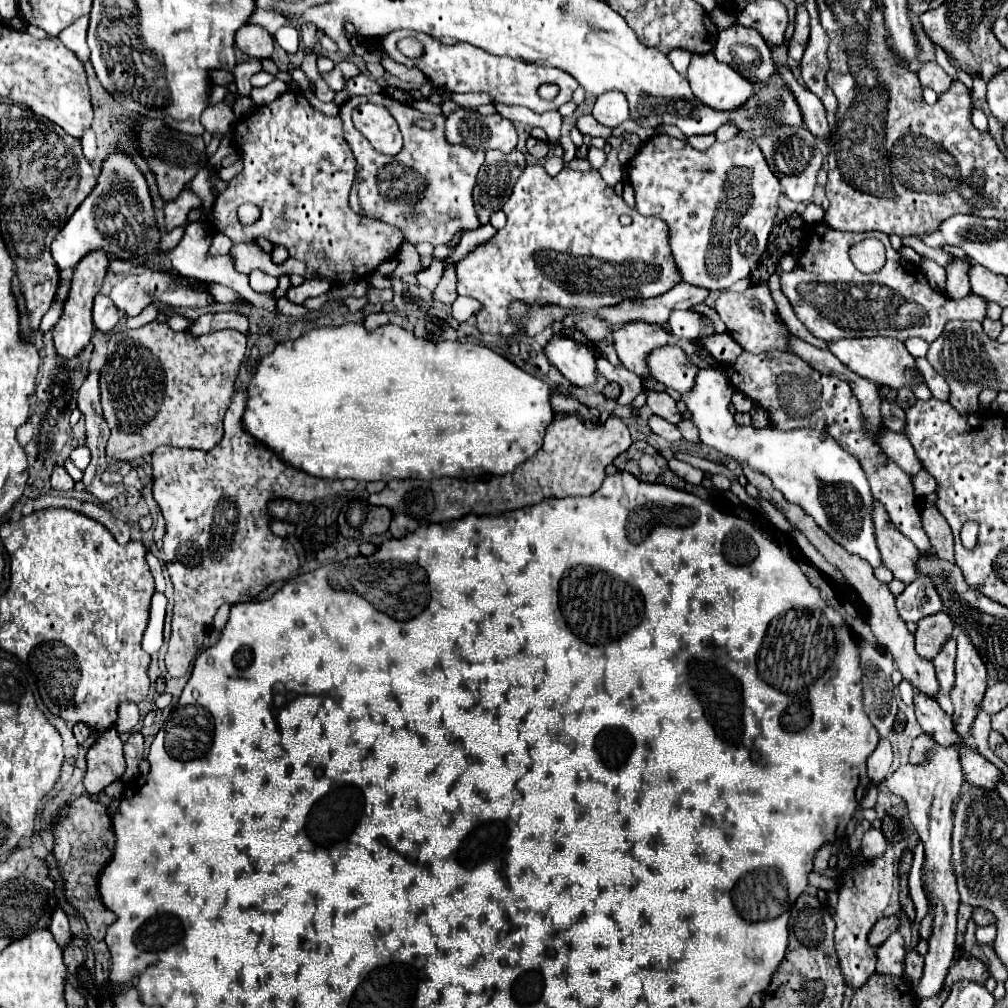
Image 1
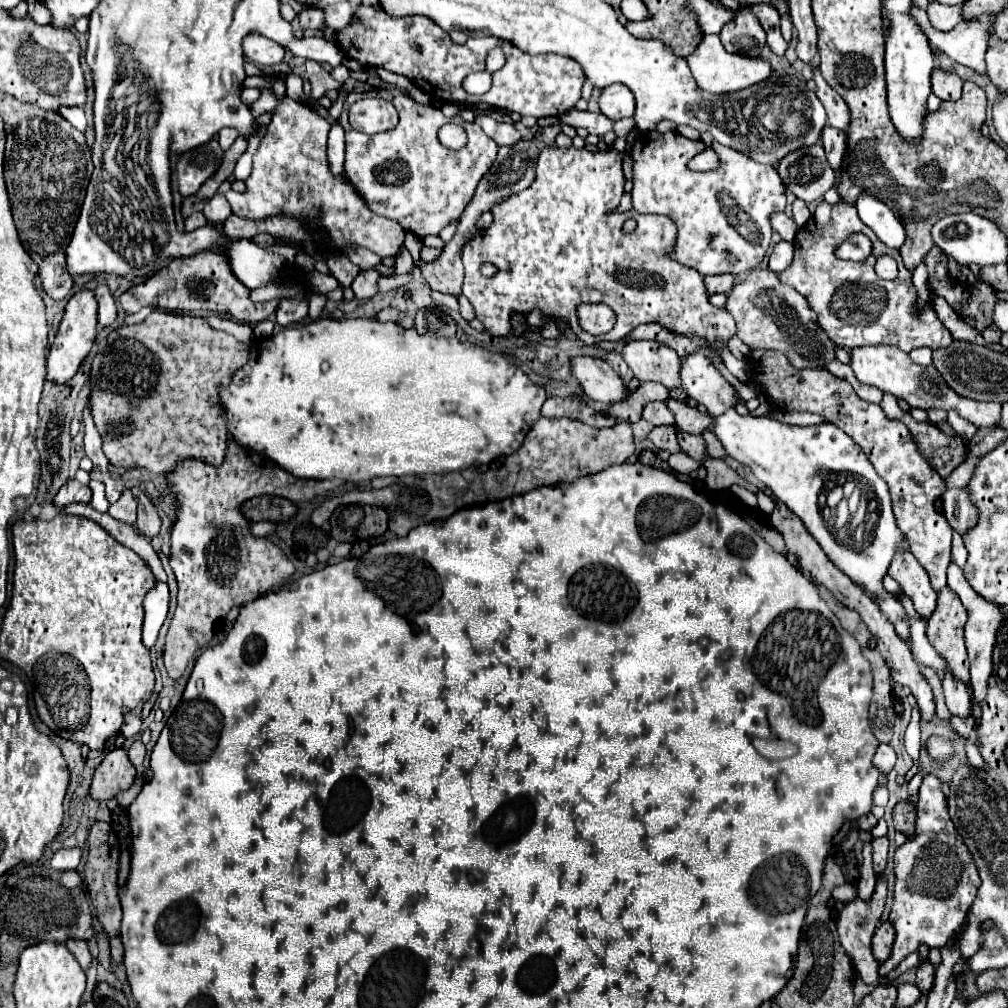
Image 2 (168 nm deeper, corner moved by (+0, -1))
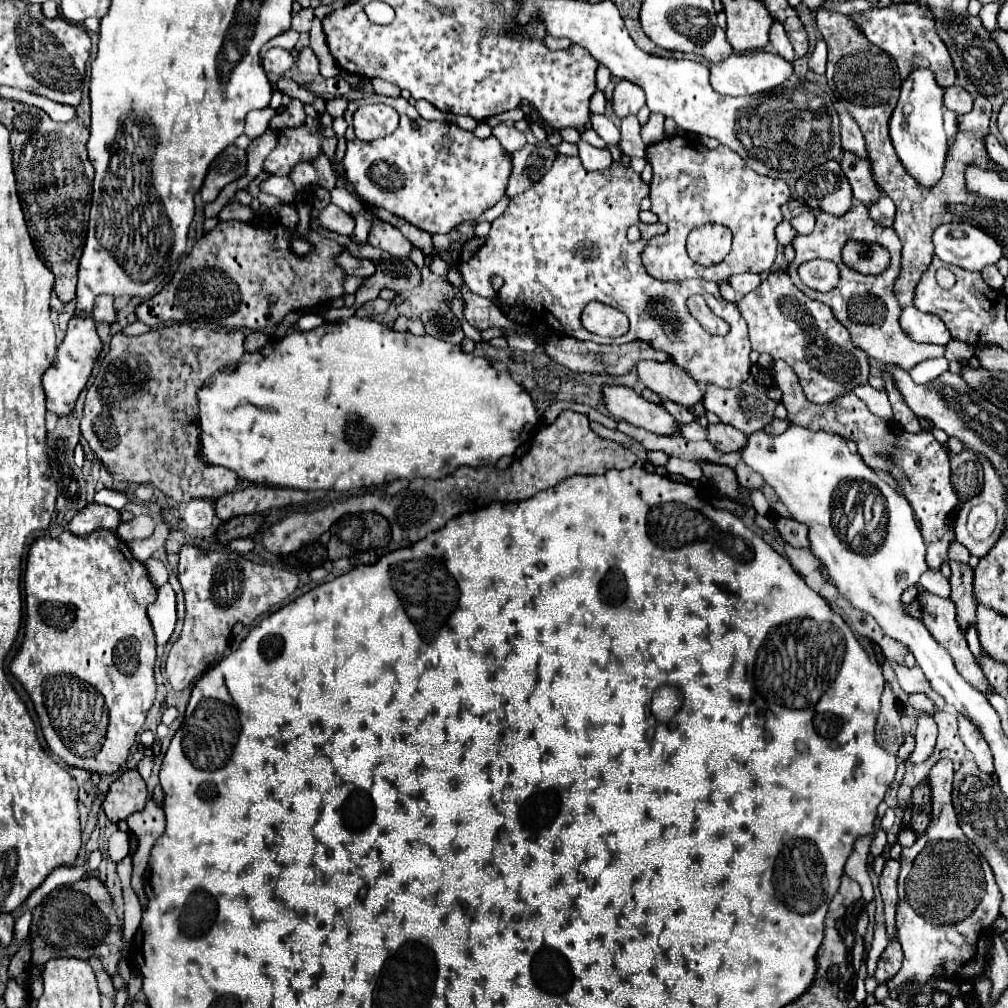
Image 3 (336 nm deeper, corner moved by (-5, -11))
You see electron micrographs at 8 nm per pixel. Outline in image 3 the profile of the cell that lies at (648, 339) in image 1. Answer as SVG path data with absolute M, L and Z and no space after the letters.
M645 360L637 368L639 380L659 394L663 400L671 400L675 404L681 404L685 408L695 406L703 400L705 388L695 386L695 380L689 380L687 374L677 364L669 362L649 362Z

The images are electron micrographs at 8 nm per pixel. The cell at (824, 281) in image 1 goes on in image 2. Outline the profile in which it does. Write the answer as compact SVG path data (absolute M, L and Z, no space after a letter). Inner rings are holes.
M822 202L810 220L798 230L794 240L794 262L780 272L780 282L796 288L810 308L818 314L818 326L826 330L828 338L842 348L856 346L876 346L892 344L910 352L914 348L926 346L936 350L952 342L950 330L940 322L932 304L916 310L914 302L918 298L912 284L912 272L906 270L898 250L888 248L878 240L878 236L860 218L854 204ZM862 233L872 240L872 254L864 262L846 262L836 256L836 248L846 240L846 236ZM878 254L890 254L898 262L898 278L882 280L872 272L872 262Z

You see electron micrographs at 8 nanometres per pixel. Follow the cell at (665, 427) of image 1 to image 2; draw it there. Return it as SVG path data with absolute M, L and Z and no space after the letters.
M678 432L678 444L682 448L682 452L686 452L688 456L692 456L694 460L702 462L706 452L704 452L704 440L702 436L696 436L696 434L688 434L688 432Z

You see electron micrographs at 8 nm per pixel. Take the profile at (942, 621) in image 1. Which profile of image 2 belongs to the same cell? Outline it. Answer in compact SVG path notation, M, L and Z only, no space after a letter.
M944 586L938 592L938 606L932 616L926 620L926 636L936 652L948 662L950 670L956 678L968 684L968 656L964 646L964 624L966 624L966 610L960 598Z

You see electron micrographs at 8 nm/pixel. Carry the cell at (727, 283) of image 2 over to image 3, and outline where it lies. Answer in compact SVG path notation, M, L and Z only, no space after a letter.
M737 274L737 276L731 276L731 286L739 292L739 294L747 294L751 290L755 290L759 284L763 282L761 274Z

